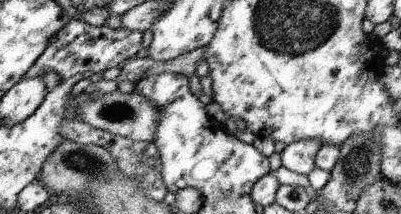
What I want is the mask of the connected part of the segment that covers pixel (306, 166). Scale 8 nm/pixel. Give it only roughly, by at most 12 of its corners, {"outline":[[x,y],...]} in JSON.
{"outline":[[298,139],[279,154],[281,166],[310,174],[320,139]]}

